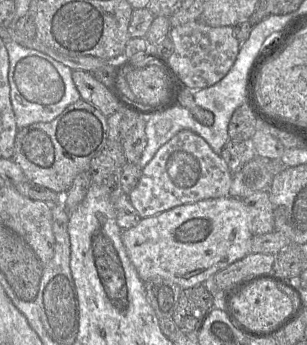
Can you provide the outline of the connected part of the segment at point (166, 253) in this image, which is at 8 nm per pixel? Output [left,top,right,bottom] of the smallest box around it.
[121,196,253,289]

